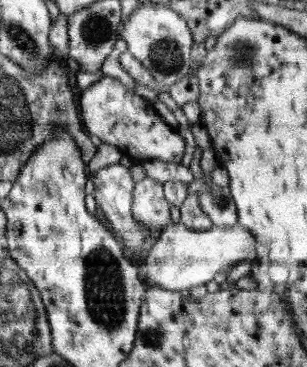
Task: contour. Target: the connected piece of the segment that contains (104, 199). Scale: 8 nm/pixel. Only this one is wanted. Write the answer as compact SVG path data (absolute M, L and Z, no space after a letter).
M117 162L113 166L107 166L107 168L101 168L93 174L87 176L87 180L93 184L93 200L95 204L101 208L101 212L105 214L107 222L111 224L111 230L117 234L117 238L121 238L125 250L135 250L143 244L143 240L151 234L145 234L139 226L133 224L131 220L131 212L129 212L129 206L131 206L131 190L133 190L133 180L129 176L129 162Z

